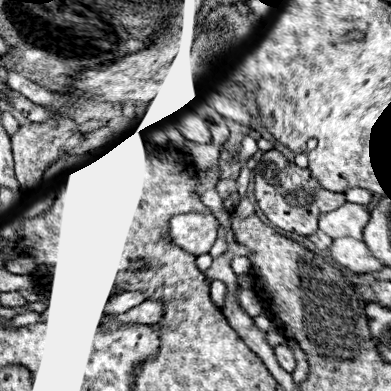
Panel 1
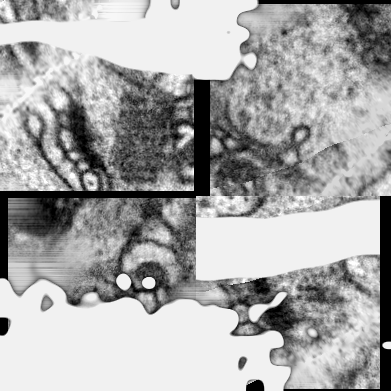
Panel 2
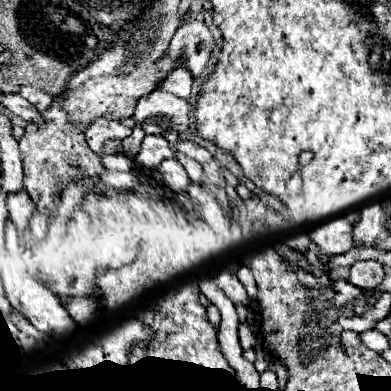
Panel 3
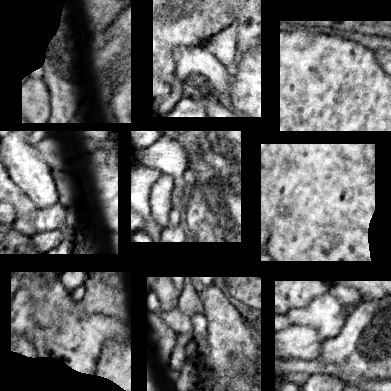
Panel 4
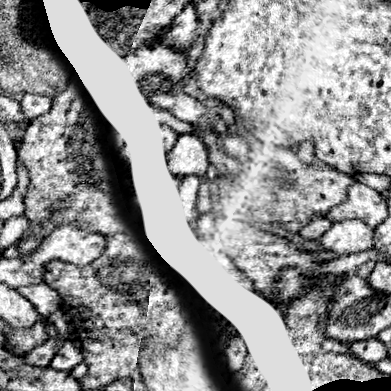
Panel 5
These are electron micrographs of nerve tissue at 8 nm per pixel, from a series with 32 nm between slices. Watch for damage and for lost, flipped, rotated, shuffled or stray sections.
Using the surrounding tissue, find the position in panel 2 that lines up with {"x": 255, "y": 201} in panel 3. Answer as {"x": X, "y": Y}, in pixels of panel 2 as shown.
{"x": 238, "y": 149}

